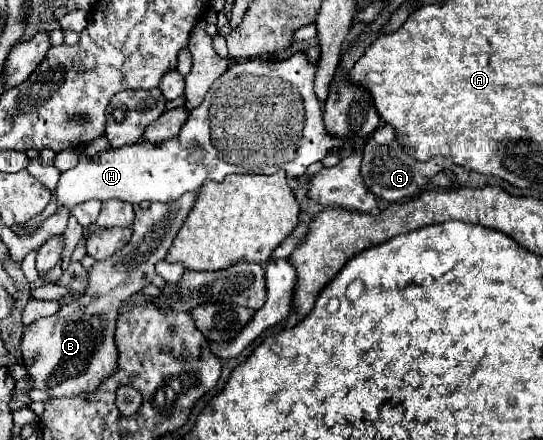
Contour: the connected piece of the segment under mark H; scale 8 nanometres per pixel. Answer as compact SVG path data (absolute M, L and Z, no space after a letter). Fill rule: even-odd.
M299 51L291 55L285 61L265 61L265 59L245 59L231 63L231 67L221 75L213 85L211 91L205 95L205 101L193 109L183 123L177 137L169 139L161 145L149 145L149 143L133 143L127 147L111 149L107 153L101 153L95 159L83 159L77 167L61 173L59 183L53 191L57 199L57 207L67 207L73 211L77 205L99 199L119 199L127 203L141 203L141 201L161 201L169 203L179 199L181 195L189 191L197 191L203 181L221 181L229 173L263 173L271 175L285 167L289 161L299 161L299 175L305 173L305 169L321 161L329 151L335 147L335 139L329 137L329 133L323 127L323 113L321 105L317 103L317 97L313 93L313 77L315 77L315 65L307 61L305 53ZM217 95L217 111L213 111L213 139L211 139L211 103Z

